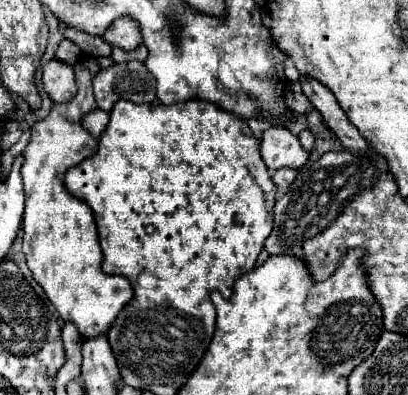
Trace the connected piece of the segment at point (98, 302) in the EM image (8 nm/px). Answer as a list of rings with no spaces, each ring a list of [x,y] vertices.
[[[79,57],[73,65],[77,81],[77,97],[67,105],[53,105],[47,119],[31,127],[31,139],[23,151],[21,177],[25,185],[25,215],[23,215],[23,253],[33,279],[43,287],[49,301],[61,313],[63,321],[73,321],[79,333],[89,339],[103,335],[111,321],[119,315],[121,307],[133,297],[131,283],[125,277],[113,277],[101,271],[101,247],[97,225],[91,207],[73,197],[63,177],[69,167],[79,165],[83,159],[97,151],[97,137],[83,125],[83,115],[97,109],[91,81],[99,65],[95,57]]]

